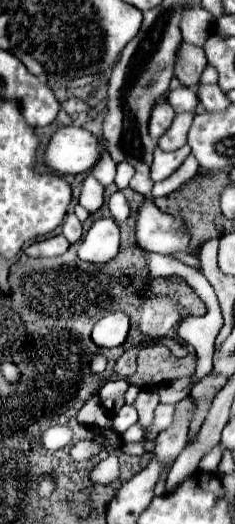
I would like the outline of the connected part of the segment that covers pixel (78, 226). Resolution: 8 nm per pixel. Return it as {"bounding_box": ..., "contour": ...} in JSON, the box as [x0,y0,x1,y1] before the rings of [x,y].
{"bounding_box":[63,213,83,243],"contour":[[[72,213],[63,223],[63,235],[67,237],[69,243],[77,243],[83,236],[83,227],[76,215]]]}

